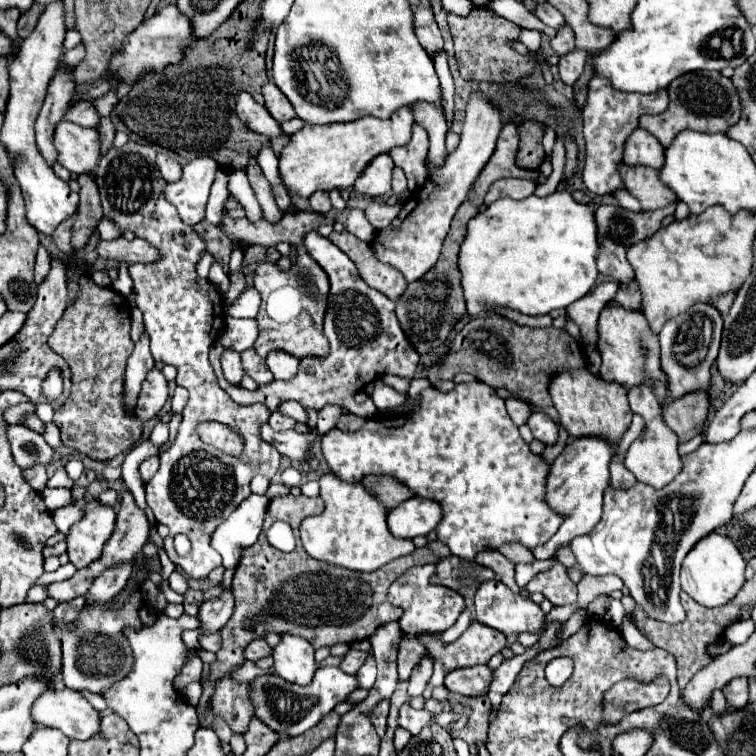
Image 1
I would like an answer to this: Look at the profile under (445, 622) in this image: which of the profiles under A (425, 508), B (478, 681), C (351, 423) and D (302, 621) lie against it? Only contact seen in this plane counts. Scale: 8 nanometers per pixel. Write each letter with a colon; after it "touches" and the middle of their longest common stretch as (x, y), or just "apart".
A: apart
B: apart
C: apart
D: touches (397, 578)

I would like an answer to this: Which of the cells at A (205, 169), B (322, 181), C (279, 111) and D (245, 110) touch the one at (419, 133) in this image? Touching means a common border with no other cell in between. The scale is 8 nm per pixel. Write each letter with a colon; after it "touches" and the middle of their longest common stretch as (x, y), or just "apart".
A: apart
B: touches (406, 143)
C: apart
D: apart

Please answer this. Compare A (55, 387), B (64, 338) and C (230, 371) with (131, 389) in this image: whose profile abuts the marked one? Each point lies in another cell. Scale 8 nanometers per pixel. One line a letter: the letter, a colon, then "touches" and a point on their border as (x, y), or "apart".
A: apart
B: touches (123, 383)
C: apart

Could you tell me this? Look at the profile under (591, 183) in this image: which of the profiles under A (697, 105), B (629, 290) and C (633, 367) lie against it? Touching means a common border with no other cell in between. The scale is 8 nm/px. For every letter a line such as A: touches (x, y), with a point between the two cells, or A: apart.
A: touches (659, 112)
B: apart
C: apart

